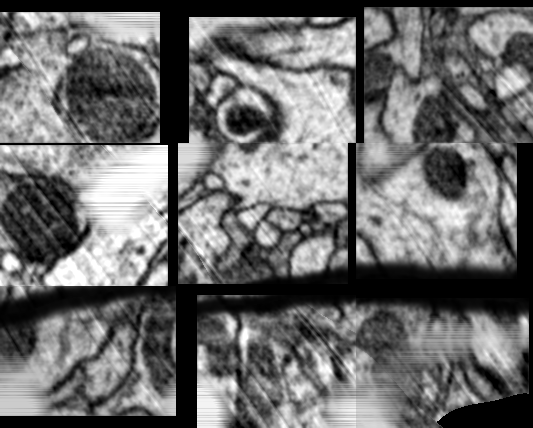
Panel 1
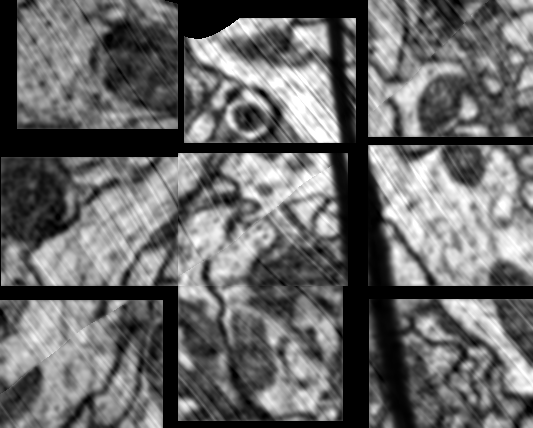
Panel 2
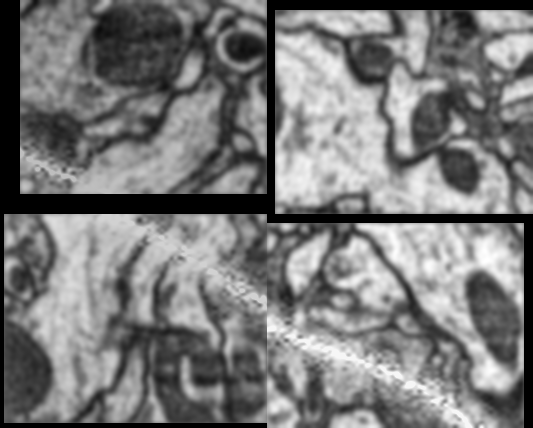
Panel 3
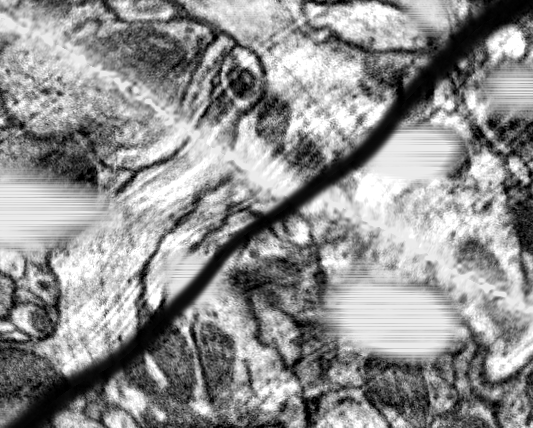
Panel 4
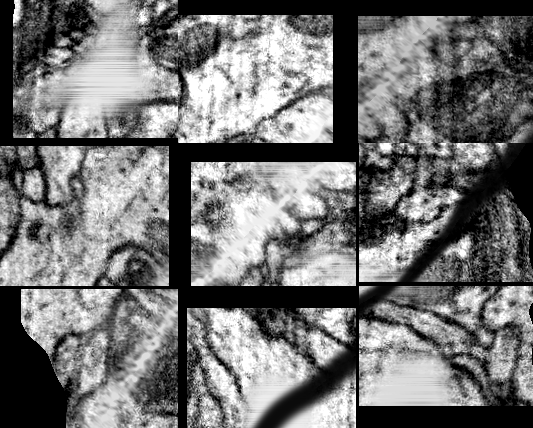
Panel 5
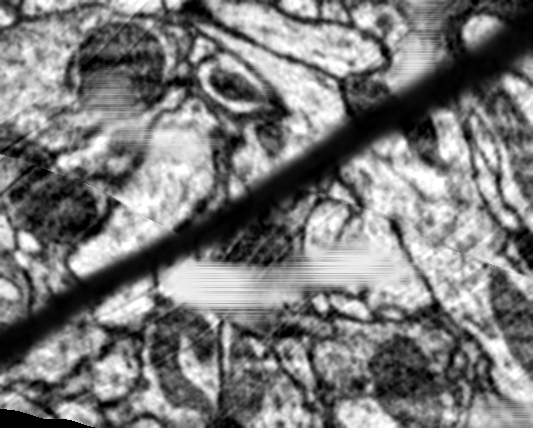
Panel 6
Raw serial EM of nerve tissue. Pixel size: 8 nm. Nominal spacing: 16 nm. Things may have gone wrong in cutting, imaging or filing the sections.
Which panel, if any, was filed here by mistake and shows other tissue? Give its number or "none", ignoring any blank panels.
none

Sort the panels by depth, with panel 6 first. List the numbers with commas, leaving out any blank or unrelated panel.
6, 1, 3, 2, 5, 4

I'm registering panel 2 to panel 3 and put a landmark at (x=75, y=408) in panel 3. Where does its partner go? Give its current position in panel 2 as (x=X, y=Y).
(x=63, y=413)

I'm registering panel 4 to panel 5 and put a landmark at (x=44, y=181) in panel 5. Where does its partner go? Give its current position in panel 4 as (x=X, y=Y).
(x=324, y=2)

